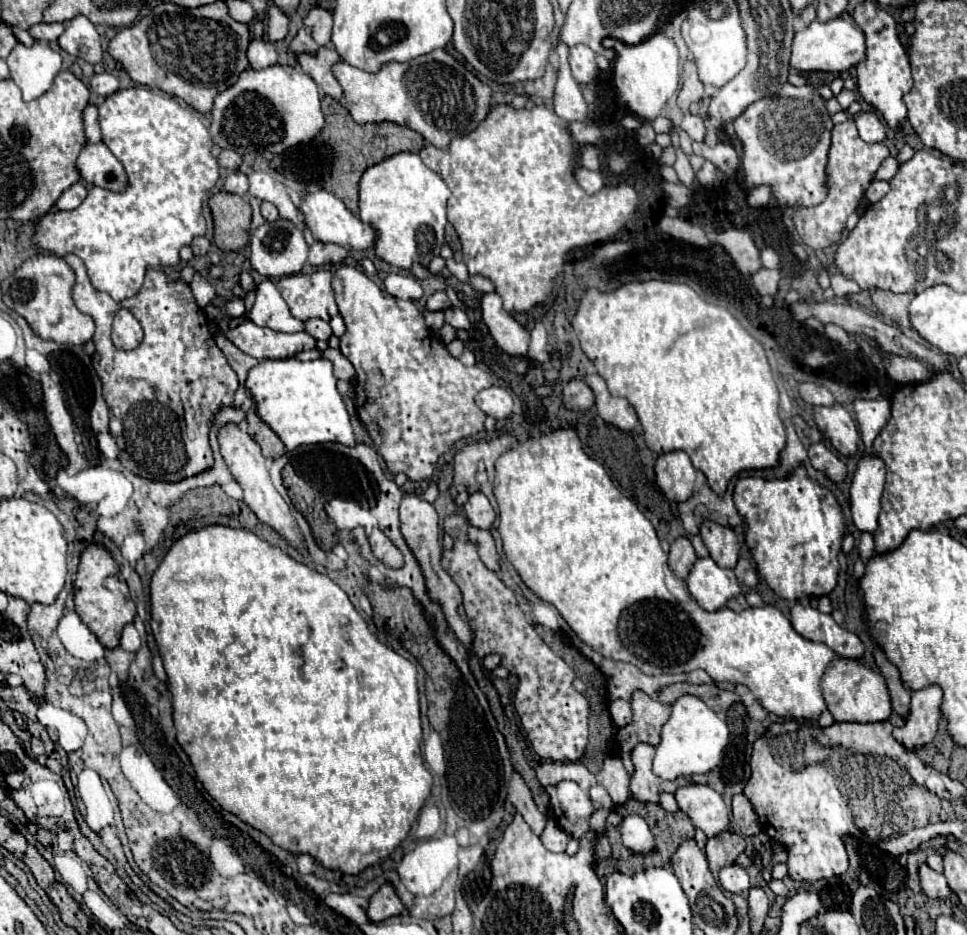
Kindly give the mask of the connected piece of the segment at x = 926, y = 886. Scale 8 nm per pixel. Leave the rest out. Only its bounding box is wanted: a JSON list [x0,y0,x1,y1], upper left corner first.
[919,863,951,899]

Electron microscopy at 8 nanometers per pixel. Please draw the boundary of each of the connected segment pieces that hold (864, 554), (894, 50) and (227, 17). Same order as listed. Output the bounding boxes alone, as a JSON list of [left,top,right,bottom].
[[859,533,875,563],[853,1,913,131],[107,1,249,113]]

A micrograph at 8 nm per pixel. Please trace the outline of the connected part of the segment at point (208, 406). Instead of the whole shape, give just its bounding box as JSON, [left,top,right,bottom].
[63,255,239,483]

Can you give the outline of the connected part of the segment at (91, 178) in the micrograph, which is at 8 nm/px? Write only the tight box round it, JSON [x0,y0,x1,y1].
[77,143,127,193]

